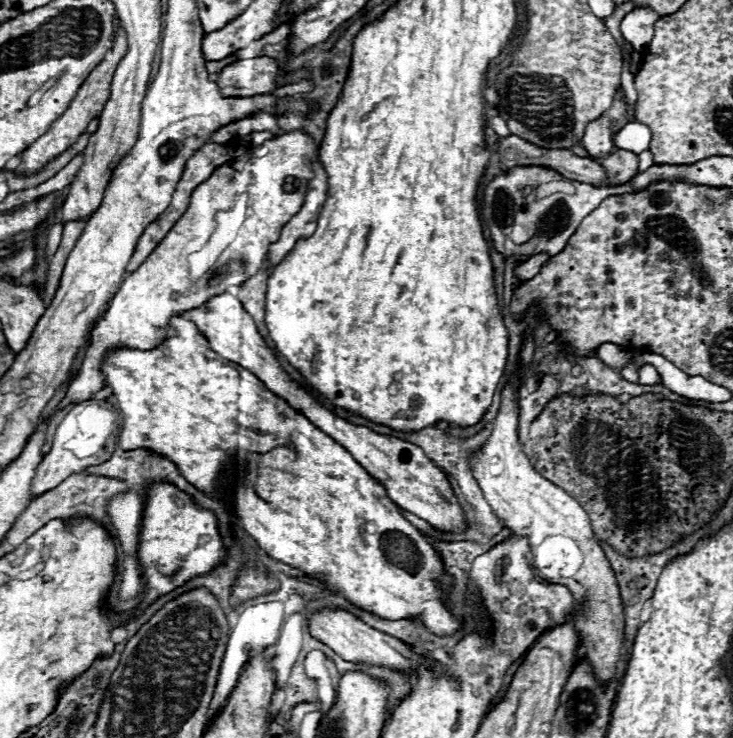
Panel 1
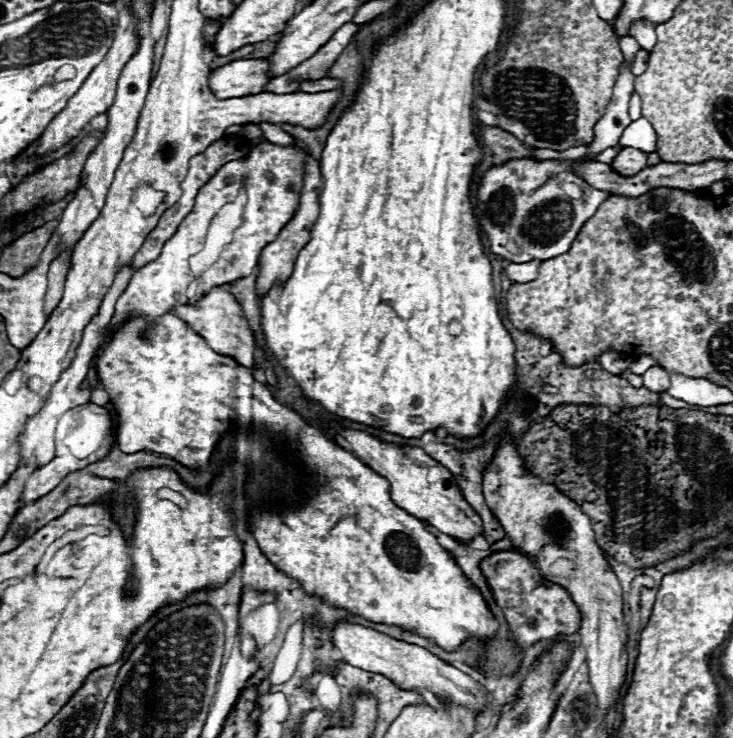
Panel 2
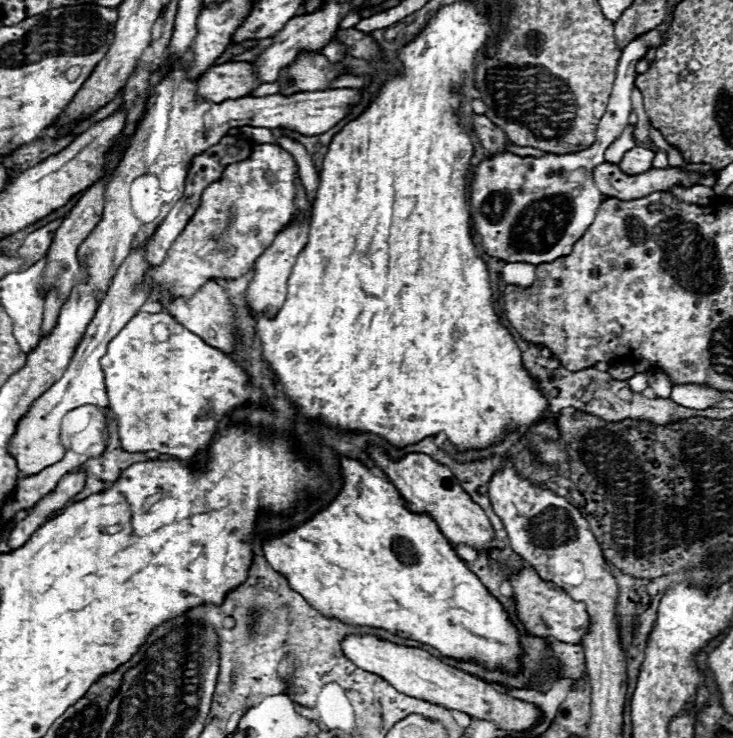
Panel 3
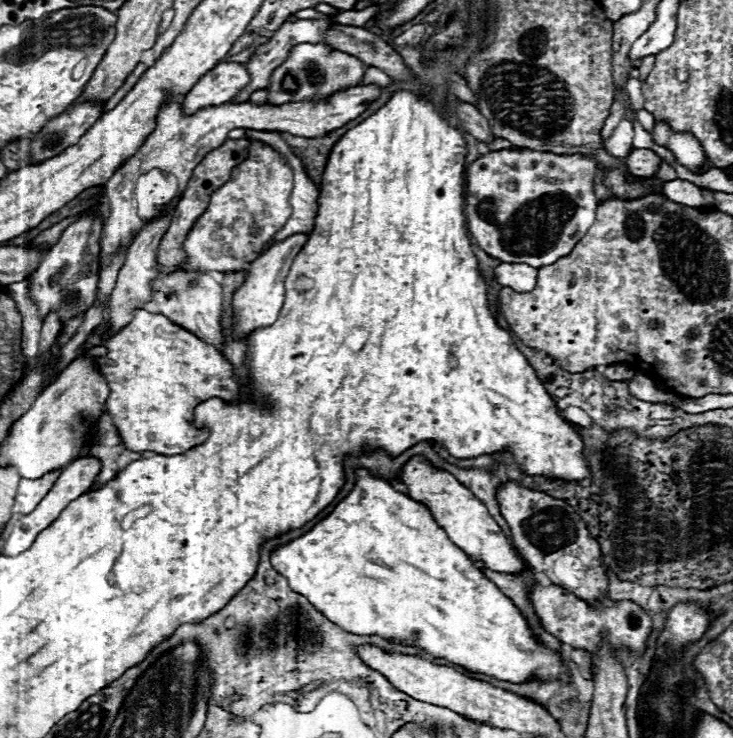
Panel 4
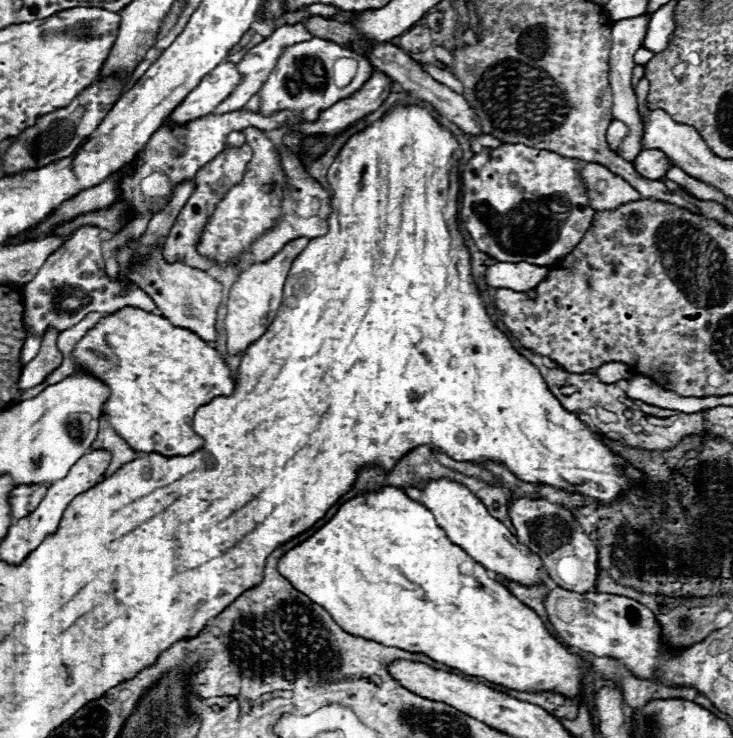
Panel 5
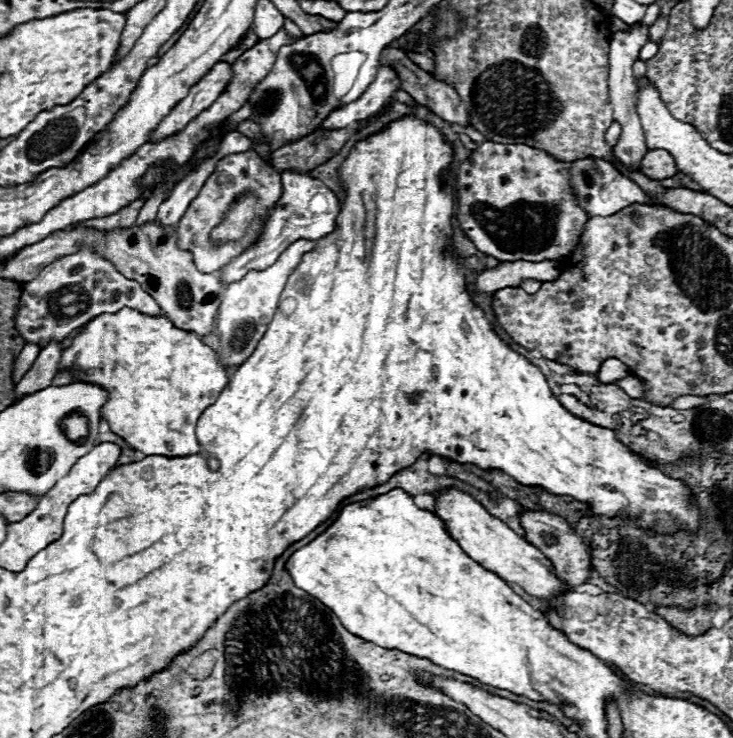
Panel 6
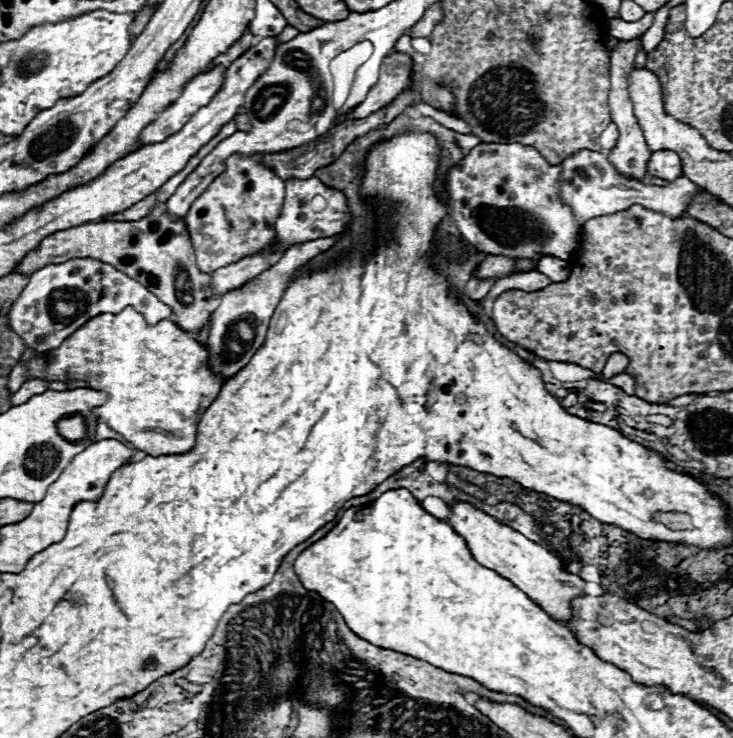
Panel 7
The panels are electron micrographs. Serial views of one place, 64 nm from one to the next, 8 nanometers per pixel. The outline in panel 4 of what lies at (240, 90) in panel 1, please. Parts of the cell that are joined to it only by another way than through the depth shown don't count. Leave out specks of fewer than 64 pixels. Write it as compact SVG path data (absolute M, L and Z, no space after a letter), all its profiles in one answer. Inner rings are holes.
M220 62L216 68L206 72L196 86L182 100L182 110L186 116L208 108L230 102L246 84L250 74L238 62Z

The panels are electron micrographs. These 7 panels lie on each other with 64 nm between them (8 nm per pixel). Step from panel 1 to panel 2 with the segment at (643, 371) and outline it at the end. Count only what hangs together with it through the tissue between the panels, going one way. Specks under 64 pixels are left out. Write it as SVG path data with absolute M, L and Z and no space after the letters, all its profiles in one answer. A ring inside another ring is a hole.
M652 366L650 370L646 370L642 378L644 378L644 386L656 394L662 394L670 388L670 374L660 366Z

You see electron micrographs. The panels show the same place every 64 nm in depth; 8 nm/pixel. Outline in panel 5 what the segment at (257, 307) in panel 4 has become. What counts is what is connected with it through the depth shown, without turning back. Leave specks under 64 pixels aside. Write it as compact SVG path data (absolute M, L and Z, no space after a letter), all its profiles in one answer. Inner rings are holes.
M296 238L290 244L286 244L286 248L282 248L282 252L278 252L278 256L274 256L274 260L266 262L266 264L254 264L250 266L246 272L240 274L240 278L232 284L230 294L228 294L228 302L226 302L226 316L224 316L224 332L226 332L226 348L228 354L236 356L236 354L246 354L248 346L252 342L256 342L266 328L272 324L280 304L282 304L282 294L284 294L284 282L286 276L292 268L292 262L296 260L296 256L308 246L308 238Z

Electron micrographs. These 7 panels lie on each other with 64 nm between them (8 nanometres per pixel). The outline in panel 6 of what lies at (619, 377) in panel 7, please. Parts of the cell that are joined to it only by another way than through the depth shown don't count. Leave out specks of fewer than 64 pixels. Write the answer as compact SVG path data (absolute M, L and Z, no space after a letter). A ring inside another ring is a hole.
M626 376L620 380L614 380L630 398L642 398L642 382L636 376Z

